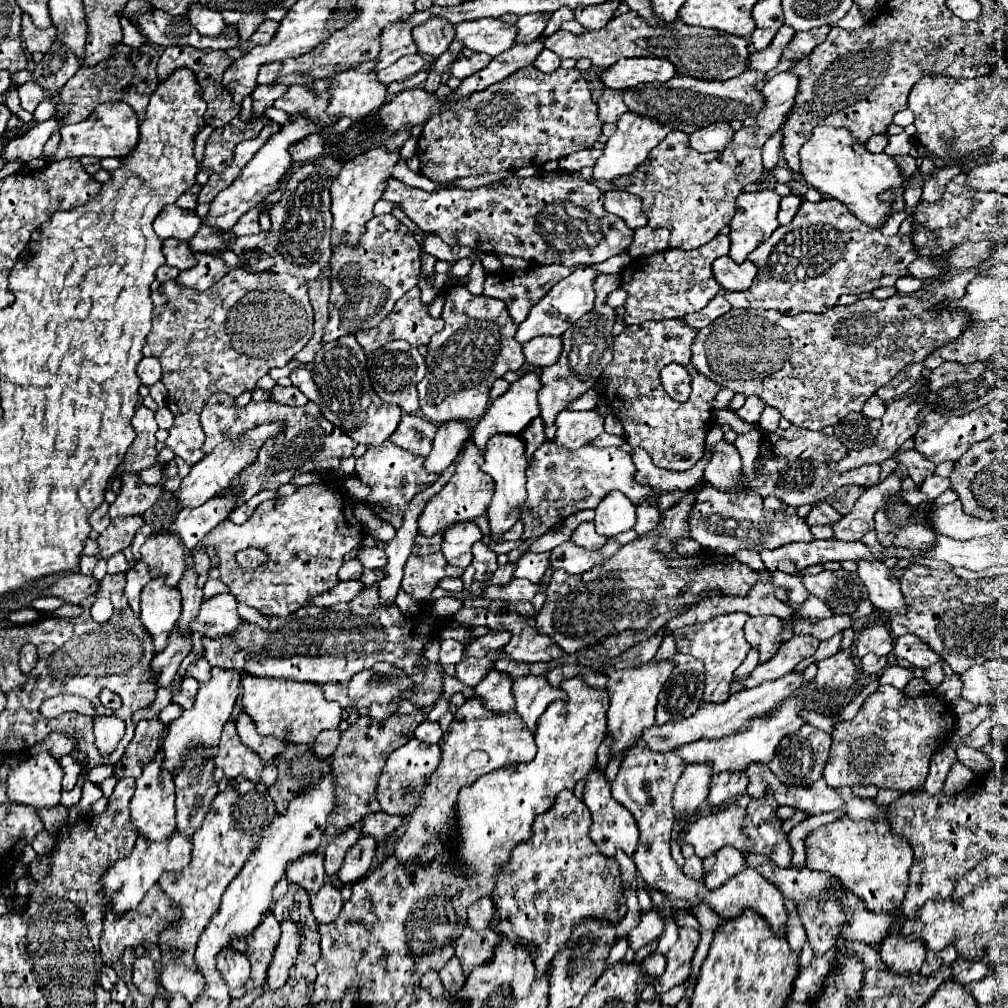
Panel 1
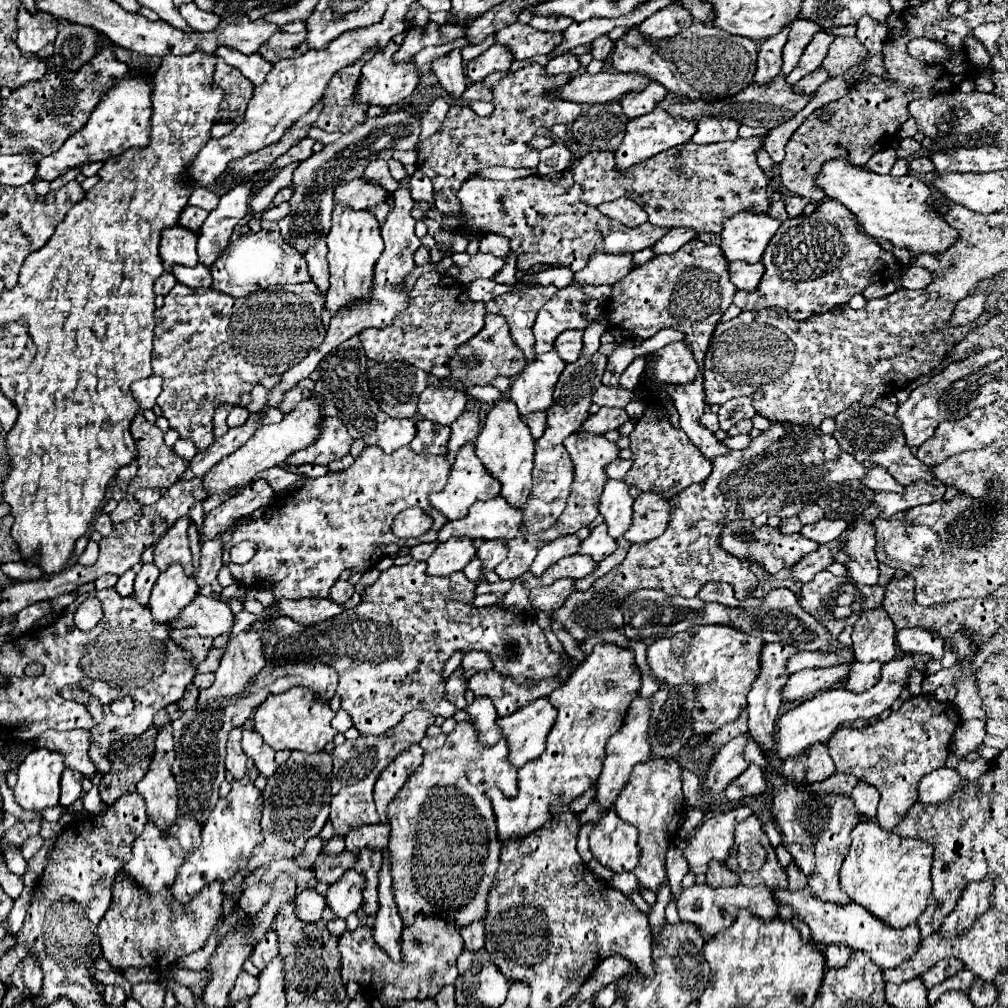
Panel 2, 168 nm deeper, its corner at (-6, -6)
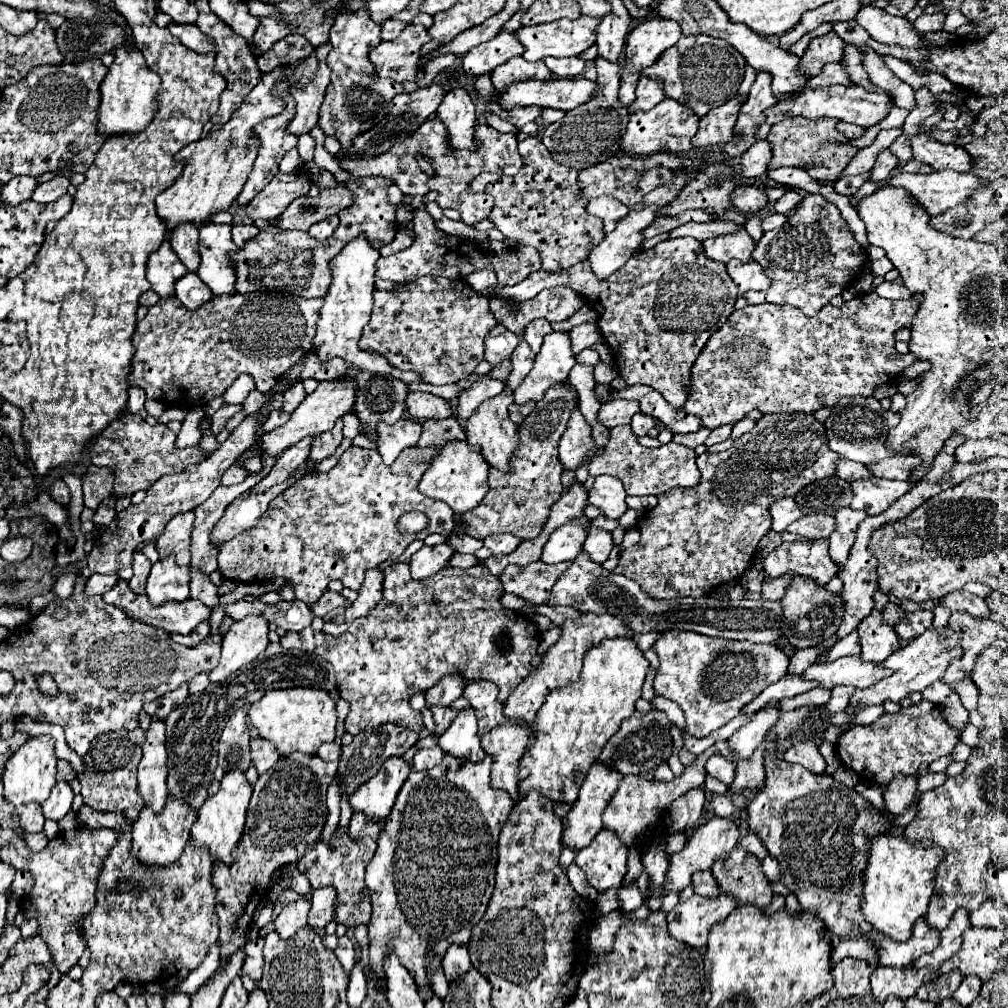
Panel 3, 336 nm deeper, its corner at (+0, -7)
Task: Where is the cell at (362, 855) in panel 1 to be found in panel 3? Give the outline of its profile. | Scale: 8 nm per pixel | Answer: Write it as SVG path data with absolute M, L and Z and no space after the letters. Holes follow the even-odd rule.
M335 889L313 891L307 925L313 929L323 929L331 921L333 909L335 909Z

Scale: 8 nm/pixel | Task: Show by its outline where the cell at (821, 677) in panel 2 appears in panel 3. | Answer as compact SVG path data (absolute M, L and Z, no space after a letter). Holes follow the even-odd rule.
M841 657L837 661L813 663L803 677L817 681L821 687L833 689L835 685L851 685L851 687L871 687L883 677L891 675L891 669L879 667L875 663L863 663L861 657Z

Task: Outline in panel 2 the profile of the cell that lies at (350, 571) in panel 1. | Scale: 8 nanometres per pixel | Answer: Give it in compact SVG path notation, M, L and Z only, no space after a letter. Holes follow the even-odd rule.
M339 580L333 588L331 588L331 594L329 594L329 598L333 598L333 600L337 600L337 602L347 602L349 598L351 598L351 594L355 592L355 586L347 580L347 582L343 582L343 580Z

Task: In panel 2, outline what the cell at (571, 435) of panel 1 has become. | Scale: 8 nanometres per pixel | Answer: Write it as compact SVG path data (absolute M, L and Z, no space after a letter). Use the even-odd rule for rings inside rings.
M599 408L597 414L591 414L581 428L577 430L577 434L593 434L593 436L603 436L609 430L617 430L619 426L623 426L629 420L627 412L621 408Z

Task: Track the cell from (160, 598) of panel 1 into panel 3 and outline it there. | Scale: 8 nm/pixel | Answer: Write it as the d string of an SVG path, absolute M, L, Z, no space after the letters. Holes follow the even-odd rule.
M175 555L153 563L147 577L147 595L153 605L189 599L189 567L179 567Z

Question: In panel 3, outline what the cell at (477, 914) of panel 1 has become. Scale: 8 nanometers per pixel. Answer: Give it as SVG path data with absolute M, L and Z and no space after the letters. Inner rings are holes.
M451 945L451 949L447 949L445 957L443 957L443 971L449 983L453 983L455 979L459 979L461 975L465 975L471 969L471 961L469 961L469 951L465 945Z

